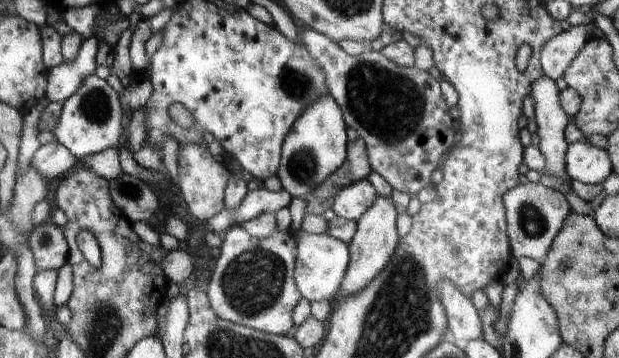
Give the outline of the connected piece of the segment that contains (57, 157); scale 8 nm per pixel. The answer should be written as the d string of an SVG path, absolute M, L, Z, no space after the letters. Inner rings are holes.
M55 141L40 146L34 153L30 165L47 180L65 175L76 161L76 157L64 145Z

